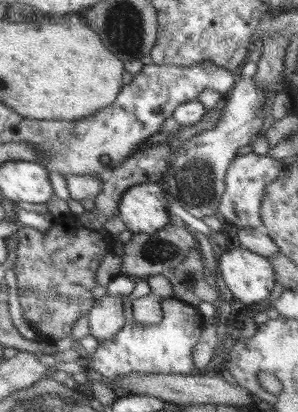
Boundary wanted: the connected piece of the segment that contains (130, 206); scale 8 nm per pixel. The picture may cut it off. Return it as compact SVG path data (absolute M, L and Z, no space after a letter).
M161 183L132 186L119 203L119 218L132 234L156 233L172 223L168 193Z

